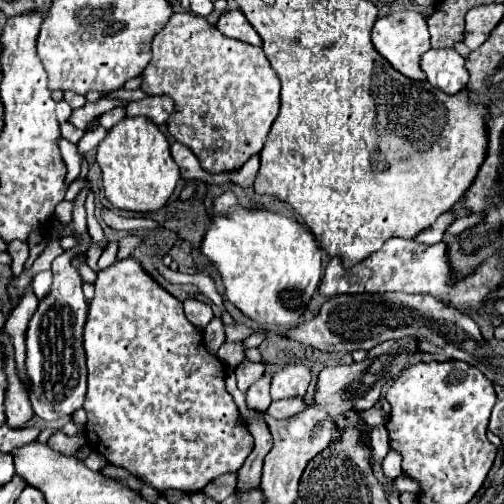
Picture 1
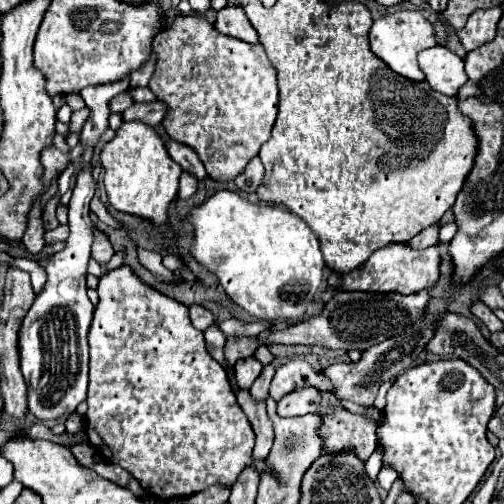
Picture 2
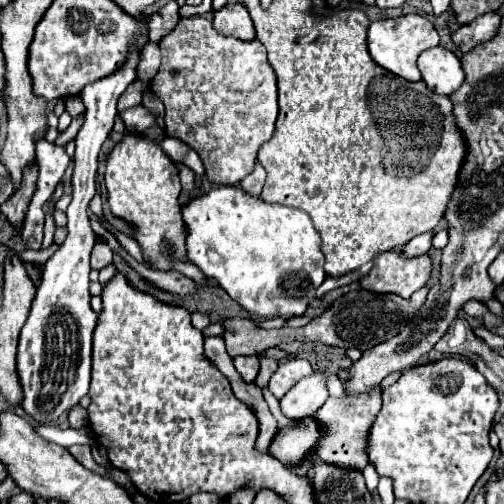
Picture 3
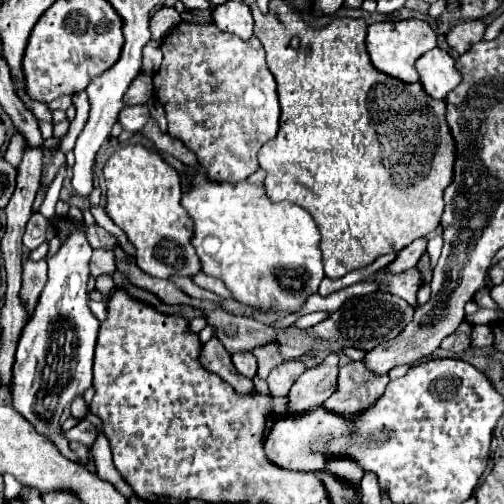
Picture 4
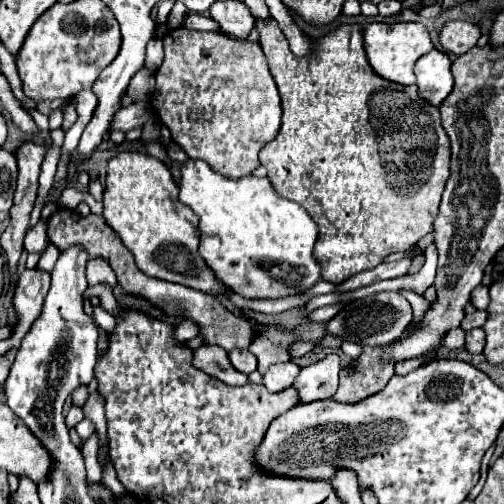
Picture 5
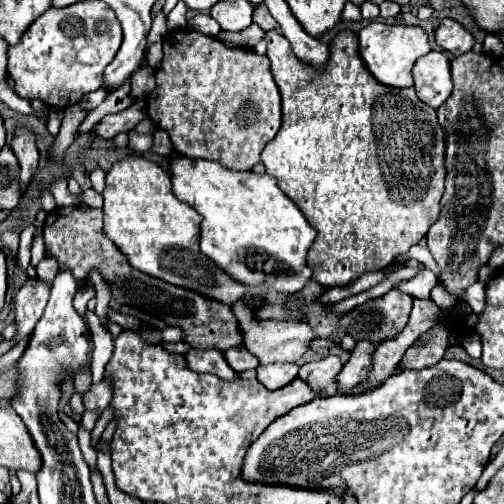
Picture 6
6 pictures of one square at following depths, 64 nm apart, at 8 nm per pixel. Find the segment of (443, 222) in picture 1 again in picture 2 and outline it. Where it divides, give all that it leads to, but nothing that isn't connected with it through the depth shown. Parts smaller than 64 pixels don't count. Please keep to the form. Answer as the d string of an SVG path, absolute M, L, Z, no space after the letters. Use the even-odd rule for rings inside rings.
M434 224L430 228L426 228L424 232L420 232L420 236L414 236L408 244L412 244L412 248L428 248L438 244L438 232L440 232L440 224Z

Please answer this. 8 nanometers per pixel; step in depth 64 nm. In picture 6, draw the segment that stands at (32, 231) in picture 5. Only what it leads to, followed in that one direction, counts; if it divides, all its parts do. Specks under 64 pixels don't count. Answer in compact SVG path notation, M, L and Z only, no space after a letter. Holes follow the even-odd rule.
M42 233L33 237L31 245L31 261L30 264L35 268L40 260L44 257L46 251L44 239Z

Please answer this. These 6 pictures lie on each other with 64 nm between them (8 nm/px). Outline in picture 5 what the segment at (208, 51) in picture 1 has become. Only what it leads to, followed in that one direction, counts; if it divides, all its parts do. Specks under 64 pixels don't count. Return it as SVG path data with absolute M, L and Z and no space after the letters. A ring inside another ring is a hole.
M184 26L180 28L174 28L174 30L168 30L162 38L164 42L164 62L162 66L158 68L156 72L156 90L152 94L152 108L158 116L158 120L162 124L168 126L170 134L172 134L172 140L176 144L180 144L184 148L184 152L192 158L192 160L204 160L206 164L212 166L212 170L220 172L222 176L226 178L232 178L232 180L238 180L238 178L244 178L244 176L250 176L258 166L258 152L262 150L262 146L266 142L270 142L276 134L278 134L278 128L280 128L280 96L278 96L278 88L276 88L276 82L268 70L268 64L266 64L266 58L264 58L264 52L260 48L258 42L248 42L248 40L236 40L236 38L228 38L224 32L220 30L212 30L212 32L200 32L200 30L188 30Z

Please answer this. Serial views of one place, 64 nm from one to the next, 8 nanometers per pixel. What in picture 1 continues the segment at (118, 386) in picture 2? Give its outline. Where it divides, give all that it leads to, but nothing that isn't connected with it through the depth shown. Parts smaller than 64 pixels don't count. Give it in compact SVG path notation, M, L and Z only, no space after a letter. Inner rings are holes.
M128 256L124 260L118 260L116 264L104 268L98 272L96 278L96 294L92 300L88 300L88 318L84 324L84 350L86 350L86 366L88 366L88 392L84 400L84 410L88 414L88 424L86 424L86 438L92 450L100 452L110 464L126 468L130 474L142 476L146 482L150 482L158 492L164 490L182 490L182 492L198 492L202 490L208 482L212 482L216 476L226 474L226 472L238 472L248 454L252 452L252 442L254 438L248 434L248 430L242 430L238 424L238 408L228 394L224 386L224 364L216 356L212 356L202 342L202 336L196 332L196 328L186 320L182 302L170 296L144 268L142 264Z

